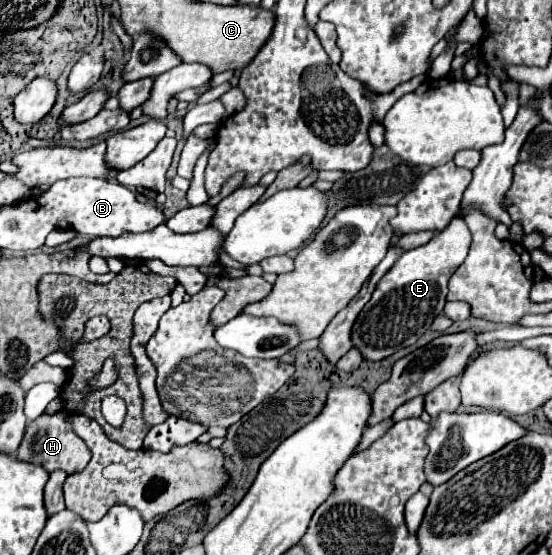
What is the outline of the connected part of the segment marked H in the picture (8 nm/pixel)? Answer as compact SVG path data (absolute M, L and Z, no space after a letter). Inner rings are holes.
M62 394L62 414L42 414L40 418L28 422L26 426L26 434L22 438L22 444L16 452L16 460L24 460L30 464L40 464L46 472L54 472L54 470L64 470L66 474L76 474L82 472L88 462L90 462L90 450L86 448L86 444L72 432L72 426L68 422L68 418L76 412L78 404L82 402L80 394Z

